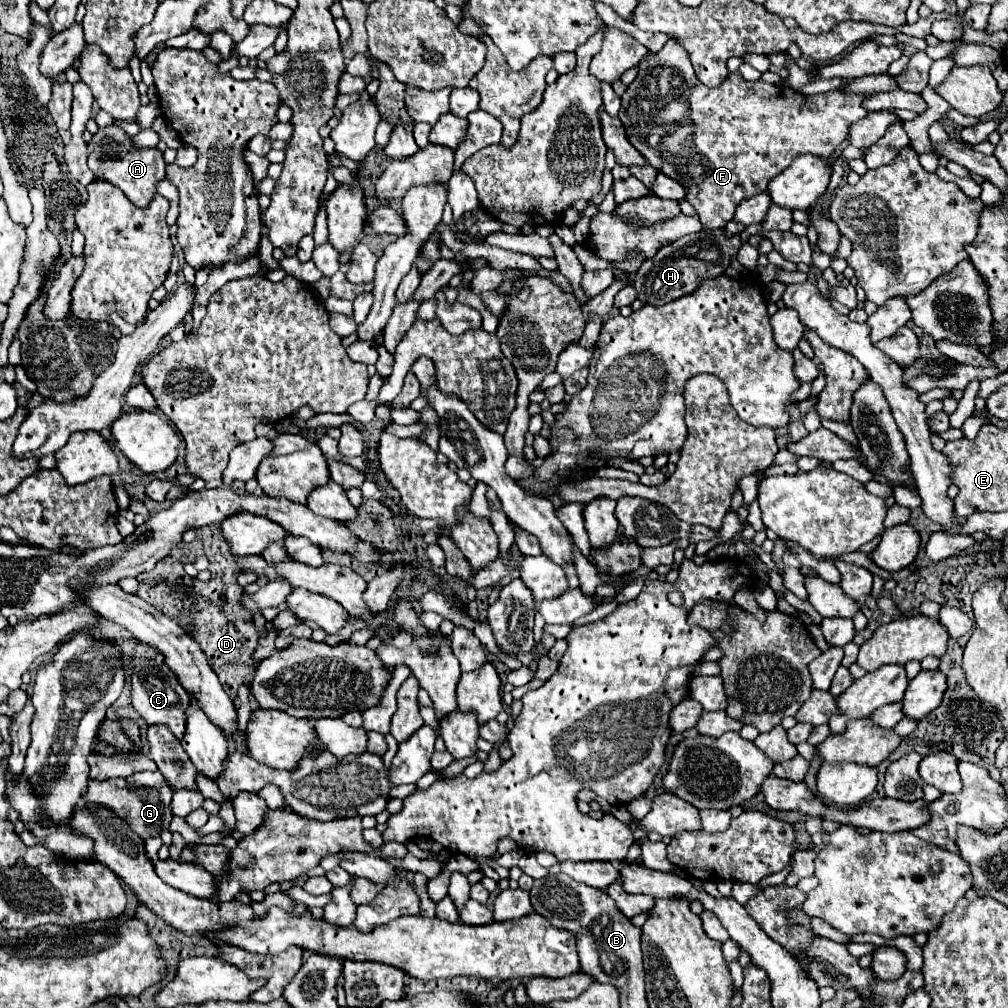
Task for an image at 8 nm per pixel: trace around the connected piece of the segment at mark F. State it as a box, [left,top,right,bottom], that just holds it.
[618,41,868,229]

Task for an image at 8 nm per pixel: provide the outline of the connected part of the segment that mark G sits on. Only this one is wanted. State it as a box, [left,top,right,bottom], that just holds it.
[84,771,174,841]

